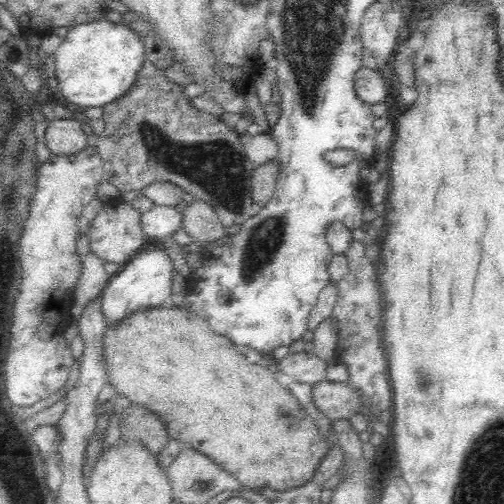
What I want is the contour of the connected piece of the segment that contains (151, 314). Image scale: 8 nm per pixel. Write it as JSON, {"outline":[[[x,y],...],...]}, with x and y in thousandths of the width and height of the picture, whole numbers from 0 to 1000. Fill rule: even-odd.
{"outline":[[[359,607],[345,611],[290,611],[290,615],[270,615],[266,623],[236,635],[230,645],[212,647],[204,659],[204,708],[210,724],[210,744],[214,760],[228,774],[228,784],[240,782],[258,794],[260,802],[280,806],[290,813],[308,817],[319,837],[325,837],[335,869],[363,871],[365,879],[401,901],[419,909],[440,933],[452,935],[466,950],[472,950],[480,968],[514,976],[524,966],[536,966],[554,974],[567,974],[593,964],[603,964],[619,952],[623,935],[633,923],[637,909],[653,895],[655,883],[649,873],[633,859],[633,851],[621,839],[619,829],[609,823],[585,819],[583,812],[591,806],[591,792],[571,770],[556,764],[532,730],[520,730],[508,720],[492,720],[486,712],[484,696],[474,692],[452,669],[433,663],[415,651],[415,643],[401,631],[387,627]]]}

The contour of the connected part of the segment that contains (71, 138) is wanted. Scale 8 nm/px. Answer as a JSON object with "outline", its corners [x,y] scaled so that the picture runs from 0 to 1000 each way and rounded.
{"outline":[[[103,236],[89,258],[89,284],[101,308],[137,308],[175,292],[173,268],[163,260],[163,242],[143,236]]]}

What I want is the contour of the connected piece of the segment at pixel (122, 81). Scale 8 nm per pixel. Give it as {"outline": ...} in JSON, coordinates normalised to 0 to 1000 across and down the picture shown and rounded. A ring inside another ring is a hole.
{"outline":[[[206,42],[167,44],[141,52],[133,71],[109,103],[109,149],[117,163],[113,188],[123,202],[151,210],[200,210],[238,194],[268,163],[286,127],[286,83],[252,50]]]}

